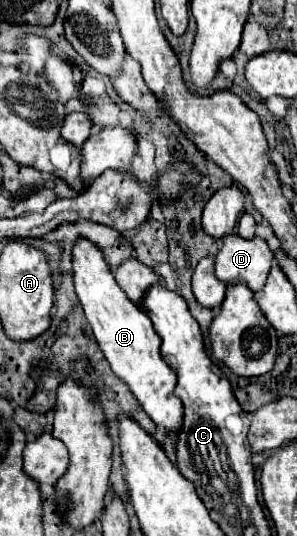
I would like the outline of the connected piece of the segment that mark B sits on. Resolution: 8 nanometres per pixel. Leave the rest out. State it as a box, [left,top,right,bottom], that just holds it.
[71,237,183,433]

